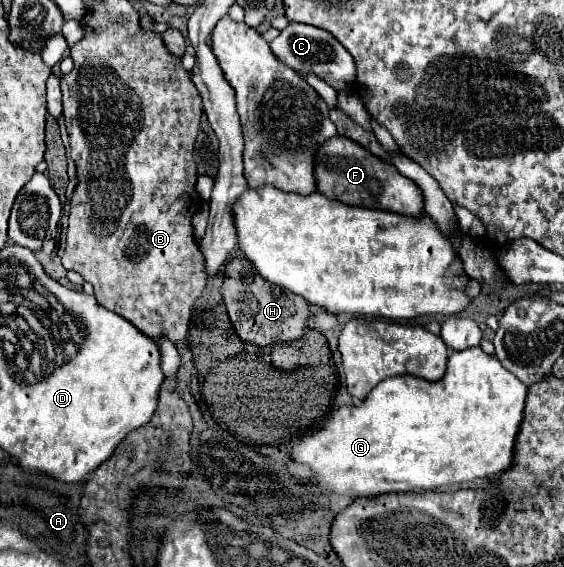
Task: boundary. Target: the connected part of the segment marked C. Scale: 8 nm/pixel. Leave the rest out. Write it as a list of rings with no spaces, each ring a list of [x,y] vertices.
[[[289,23],[277,39],[271,41],[271,51],[291,69],[297,73],[315,73],[319,75],[325,83],[329,83],[333,89],[351,89],[355,85],[355,71],[357,65],[353,63],[351,53],[327,31],[321,31],[319,27],[313,25],[303,25],[303,23]]]

